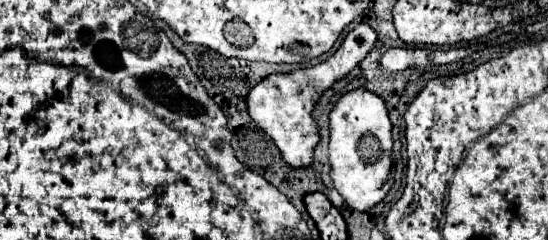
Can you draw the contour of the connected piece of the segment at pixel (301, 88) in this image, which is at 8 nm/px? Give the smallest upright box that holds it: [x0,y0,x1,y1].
[246,22,376,168]

